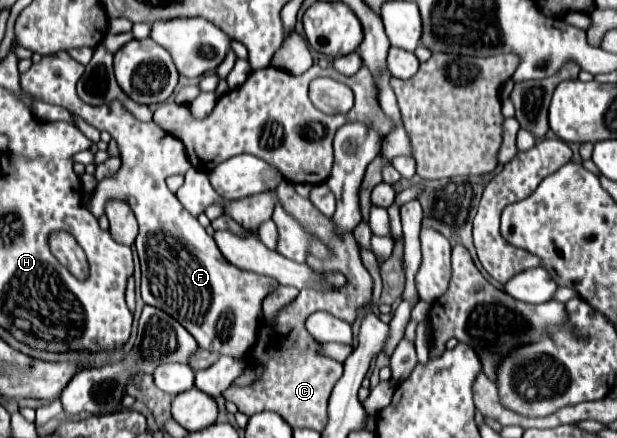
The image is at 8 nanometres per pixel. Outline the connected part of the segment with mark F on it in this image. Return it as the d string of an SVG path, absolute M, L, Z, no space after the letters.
M58 51L44 55L40 63L34 63L26 73L22 73L22 89L38 101L60 105L96 129L108 131L118 143L122 167L116 175L98 181L90 201L90 213L100 219L110 199L128 201L140 225L138 257L144 303L172 315L202 349L230 355L234 359L246 359L262 323L262 301L278 287L278 281L228 263L214 239L202 225L198 225L198 219L188 215L176 195L170 193L166 177L190 169L182 141L160 129L154 121L142 123L134 119L120 103L98 107L82 103L76 93L76 83L82 73L84 67L78 61L74 61L66 51Z

